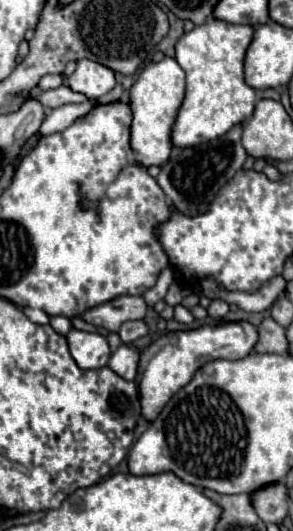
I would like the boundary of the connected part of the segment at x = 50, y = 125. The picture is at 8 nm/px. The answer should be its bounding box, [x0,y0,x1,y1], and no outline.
[39,102,95,134]

